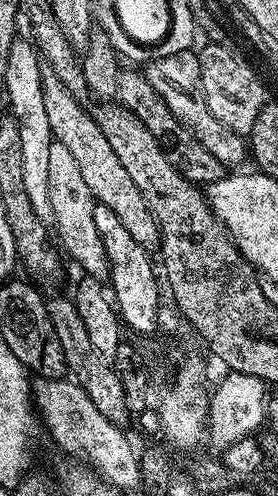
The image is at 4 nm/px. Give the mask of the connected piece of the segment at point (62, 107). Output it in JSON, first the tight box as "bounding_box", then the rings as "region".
{"bounding_box":[41,65,159,244],"region":[[[46,65],[41,68],[41,81],[43,106],[47,109],[47,125],[51,125],[54,140],[67,145],[71,157],[75,157],[79,170],[83,172],[83,181],[87,181],[87,189],[91,189],[93,198],[100,206],[111,209],[115,217],[119,217],[123,229],[127,229],[127,233],[131,233],[131,237],[135,237],[137,243],[156,244],[159,239],[157,220],[153,218],[152,211],[143,201],[143,193],[139,193],[137,183],[131,181],[127,169],[123,169],[119,157],[115,157],[115,149],[111,149],[111,141],[107,141],[103,129],[99,129],[86,104],[79,102],[69,92],[67,85],[63,85],[59,77],[55,77],[52,68]]]}

